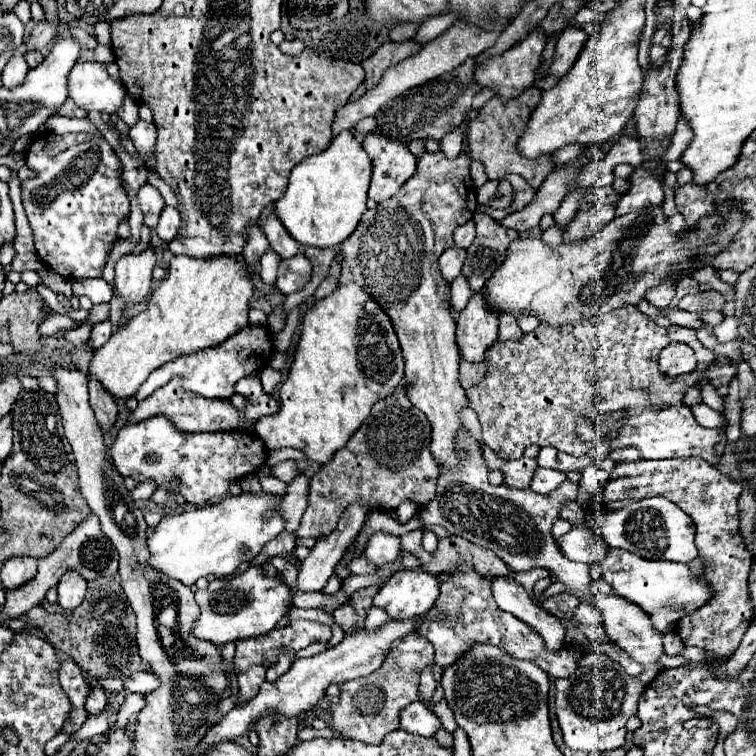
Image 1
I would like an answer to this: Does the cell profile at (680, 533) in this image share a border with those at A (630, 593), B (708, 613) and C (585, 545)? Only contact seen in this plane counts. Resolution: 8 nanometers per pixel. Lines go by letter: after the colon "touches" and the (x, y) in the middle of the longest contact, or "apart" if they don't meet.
A: touches (646, 558)
B: touches (681, 510)
C: touches (597, 534)

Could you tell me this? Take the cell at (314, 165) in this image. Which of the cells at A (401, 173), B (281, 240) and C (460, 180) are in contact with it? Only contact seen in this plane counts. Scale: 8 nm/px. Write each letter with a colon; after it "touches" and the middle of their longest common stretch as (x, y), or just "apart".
A: touches (371, 164)
B: touches (287, 229)
C: touches (353, 231)

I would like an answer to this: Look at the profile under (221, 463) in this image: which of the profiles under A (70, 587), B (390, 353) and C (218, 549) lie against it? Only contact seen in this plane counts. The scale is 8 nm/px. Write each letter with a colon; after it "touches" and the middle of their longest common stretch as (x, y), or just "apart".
A: apart
B: touches (261, 440)
C: touches (210, 502)

